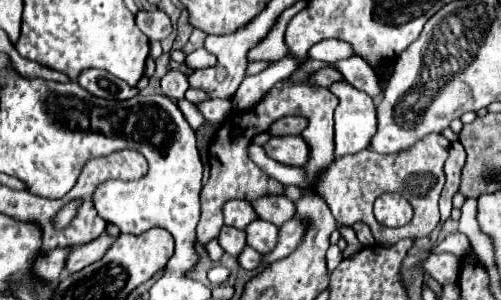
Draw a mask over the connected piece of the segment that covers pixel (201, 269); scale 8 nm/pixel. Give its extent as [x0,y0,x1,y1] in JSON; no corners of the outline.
[187,241,214,284]

